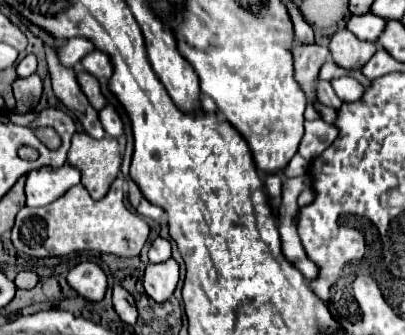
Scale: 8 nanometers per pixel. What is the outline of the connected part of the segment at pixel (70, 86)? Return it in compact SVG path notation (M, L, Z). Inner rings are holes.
M47 49L47 63L49 63L49 75L57 99L79 119L79 123L91 137L103 139L105 131L101 129L97 111L89 105L87 97L81 93L81 87L77 85L75 79L75 71L59 65L53 49Z

